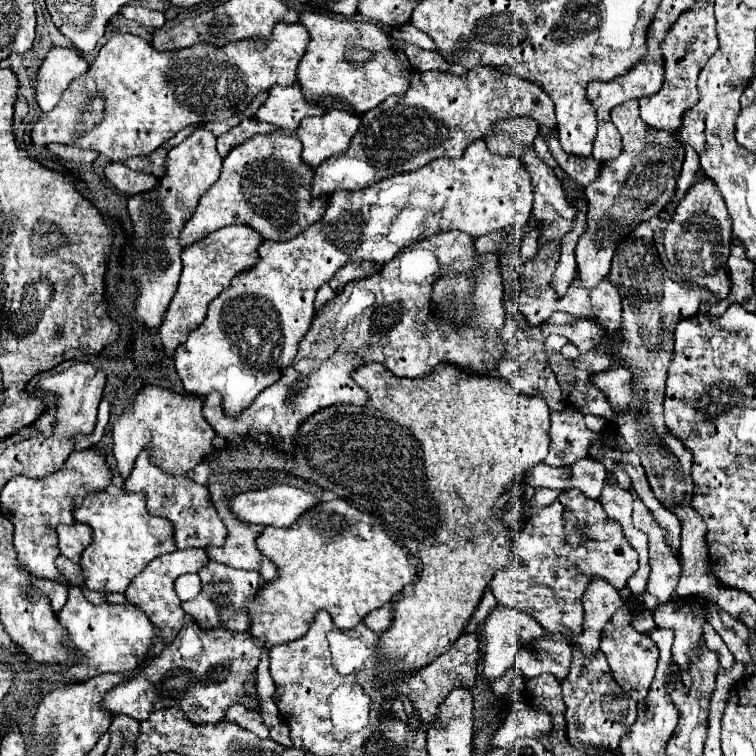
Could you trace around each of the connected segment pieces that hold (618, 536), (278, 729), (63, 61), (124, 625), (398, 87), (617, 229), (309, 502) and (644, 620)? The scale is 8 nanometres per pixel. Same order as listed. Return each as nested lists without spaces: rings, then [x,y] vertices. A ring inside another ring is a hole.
[[[575,488],[561,492],[561,496],[553,504],[535,510],[527,518],[525,528],[513,536],[513,552],[517,556],[517,562],[497,572],[489,584],[497,602],[501,606],[533,614],[533,618],[543,626],[545,632],[559,632],[563,636],[577,636],[577,632],[581,632],[581,596],[593,574],[605,576],[617,590],[621,590],[627,584],[627,578],[637,570],[637,552],[629,544],[629,540],[625,540],[621,526],[605,516],[605,510],[597,500],[581,496],[581,492],[577,492]]]
[[[281,722],[281,724],[277,724],[275,728],[271,728],[271,738],[275,740],[275,742],[279,742],[279,744],[283,744],[283,746],[291,746],[291,738],[289,738],[289,726],[285,724],[285,722]]]
[[[51,48],[37,70],[35,98],[43,112],[49,112],[71,80],[83,76],[89,62],[75,48]]]
[[[69,586],[67,602],[57,614],[57,620],[67,630],[69,644],[75,646],[75,656],[79,656],[79,664],[73,668],[59,668],[73,682],[81,682],[107,672],[127,672],[137,668],[145,658],[155,632],[149,618],[133,604],[123,602],[95,606],[85,600],[81,588],[77,586]]]
[[[303,12],[299,24],[303,24],[309,30],[311,42],[307,46],[305,56],[299,62],[297,80],[311,102],[319,102],[321,98],[341,96],[345,104],[335,102],[329,106],[329,110],[333,108],[343,110],[345,106],[349,106],[357,114],[363,114],[379,106],[385,98],[393,94],[405,94],[409,90],[413,68],[407,56],[403,54],[403,50],[391,42],[389,34],[383,32],[381,26],[371,22],[335,20],[327,14],[317,14],[317,12]],[[351,48],[365,48],[373,52],[373,56],[365,62],[353,62],[347,58],[347,50]]]
[[[629,100],[611,110],[611,120],[623,138],[623,152],[617,160],[603,164],[599,178],[591,182],[591,186],[587,186],[585,190],[585,198],[589,202],[587,230],[579,240],[575,254],[579,266],[579,280],[585,284],[585,288],[601,282],[601,278],[609,274],[611,258],[621,238],[625,238],[641,222],[651,220],[667,208],[673,198],[677,178],[681,174],[681,164],[685,158],[683,146],[673,138],[671,146],[667,146],[669,132],[649,128],[641,120],[637,104],[637,100]],[[651,154],[665,154],[667,164],[651,164]]]
[[[271,486],[265,490],[255,490],[255,492],[245,492],[245,494],[237,494],[229,500],[229,510],[233,512],[235,518],[239,518],[245,524],[263,524],[263,526],[289,526],[293,524],[293,520],[297,520],[305,510],[313,508],[317,502],[321,502],[321,498],[293,488],[293,486]]]
[[[641,610],[633,616],[633,626],[637,632],[641,634],[649,634],[649,630],[655,628],[655,622],[653,622],[653,614],[647,612],[647,610]]]

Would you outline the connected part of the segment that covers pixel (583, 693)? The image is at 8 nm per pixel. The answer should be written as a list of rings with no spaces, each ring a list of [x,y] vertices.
[[[573,652],[571,670],[567,678],[561,680],[563,700],[567,706],[565,712],[567,738],[577,750],[585,754],[601,754],[601,752],[617,750],[621,736],[629,732],[629,728],[637,718],[637,702],[631,700],[631,696],[617,686],[613,676],[605,672],[611,670],[601,652],[593,658],[577,656],[577,652]]]

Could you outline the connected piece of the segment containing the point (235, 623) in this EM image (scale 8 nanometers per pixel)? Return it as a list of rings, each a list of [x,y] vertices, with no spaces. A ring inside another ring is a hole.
[[[209,560],[201,572],[197,572],[201,578],[201,592],[197,598],[183,602],[183,610],[197,620],[201,628],[213,628],[223,626],[229,630],[249,630],[249,612],[245,608],[245,602],[261,588],[261,576],[253,570],[237,570],[227,564],[219,564],[215,560]]]

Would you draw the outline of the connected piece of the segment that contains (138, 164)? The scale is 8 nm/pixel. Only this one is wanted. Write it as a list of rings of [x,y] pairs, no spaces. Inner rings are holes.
[[[189,126],[189,128],[181,130],[181,132],[177,132],[171,140],[167,140],[165,144],[161,144],[161,148],[157,148],[157,150],[151,152],[149,156],[127,158],[127,160],[123,160],[123,164],[125,164],[127,168],[131,168],[131,170],[141,170],[141,172],[145,172],[145,174],[153,174],[155,178],[165,176],[165,162],[167,162],[169,150],[175,148],[175,146],[179,146],[179,144],[185,140],[185,136],[189,136],[189,132],[191,132],[193,128],[195,128],[195,126]]]

